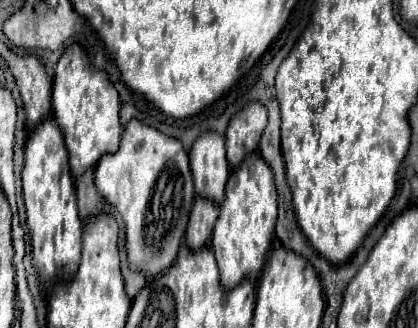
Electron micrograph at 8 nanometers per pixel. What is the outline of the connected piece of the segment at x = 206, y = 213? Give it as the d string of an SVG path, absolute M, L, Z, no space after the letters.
M205 198L195 200L189 226L187 226L187 236L185 236L185 242L191 250L197 252L207 246L207 242L213 236L213 226L215 226L217 216L219 216L219 208L215 202L205 200Z

